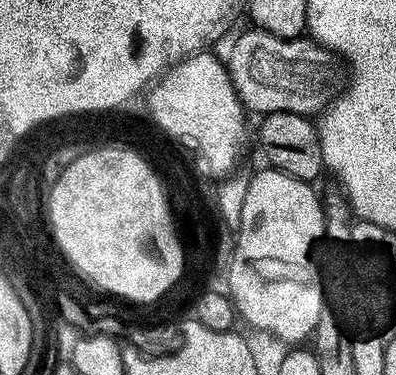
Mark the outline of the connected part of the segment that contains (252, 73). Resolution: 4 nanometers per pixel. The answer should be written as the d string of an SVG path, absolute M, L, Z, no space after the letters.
M250 29L243 31L231 47L231 56L226 56L225 66L231 74L231 84L237 97L248 112L260 111L260 116L285 113L300 117L315 117L327 110L345 86L345 64L334 51L321 46L310 37L282 39L268 31Z

